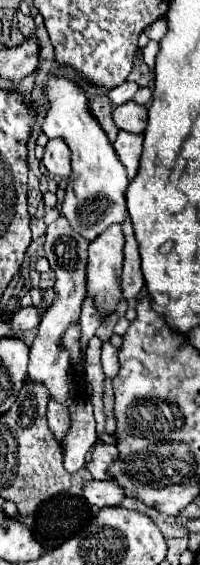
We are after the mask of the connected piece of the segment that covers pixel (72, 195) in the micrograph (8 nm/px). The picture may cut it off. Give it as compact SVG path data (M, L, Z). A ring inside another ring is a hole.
M54 76L46 84L46 98L50 102L50 110L44 120L44 134L48 138L62 136L72 150L72 174L68 178L66 196L62 202L62 214L68 218L70 226L92 242L100 236L110 224L124 222L126 218L126 202L124 190L128 186L126 172L122 162L116 158L112 144L108 142L104 130L96 122L96 118L88 110L88 100L82 88L62 76Z

